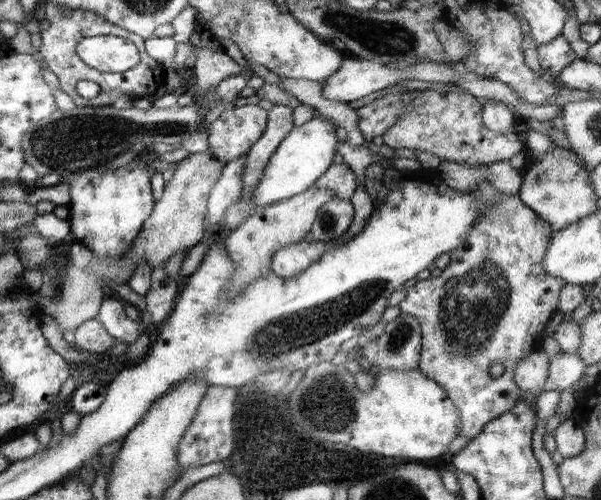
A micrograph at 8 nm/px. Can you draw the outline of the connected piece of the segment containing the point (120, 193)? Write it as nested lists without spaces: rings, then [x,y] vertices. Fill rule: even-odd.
[[[137,158],[117,170],[99,165],[71,174],[66,184],[71,193],[67,208],[72,240],[81,242],[97,257],[125,255],[156,204],[151,178],[150,171]]]

